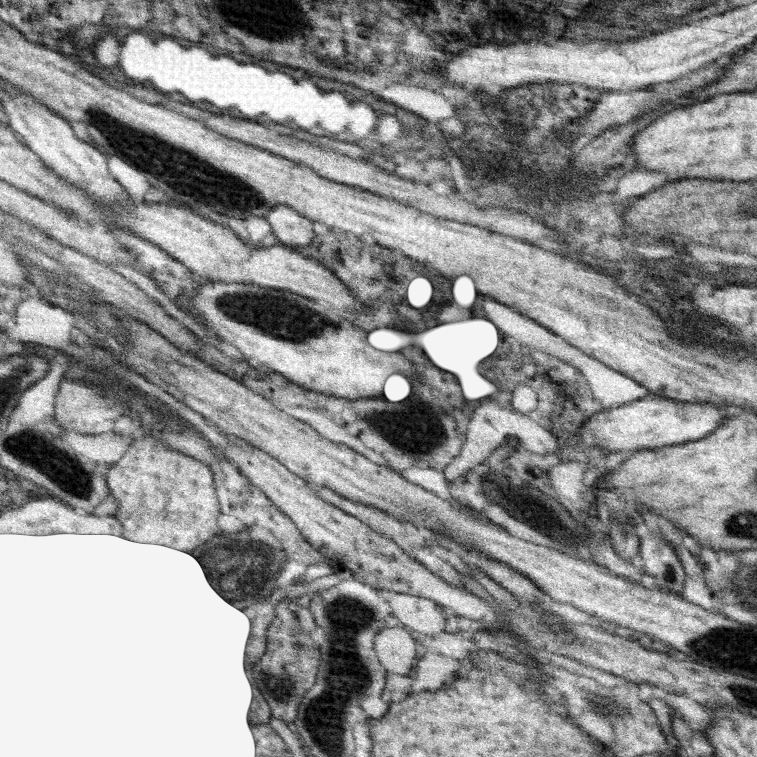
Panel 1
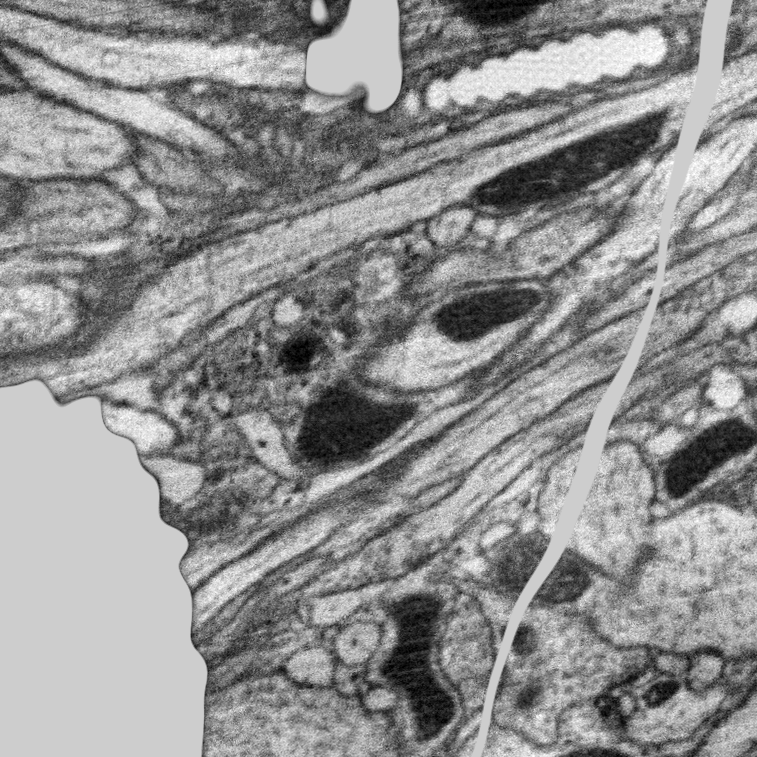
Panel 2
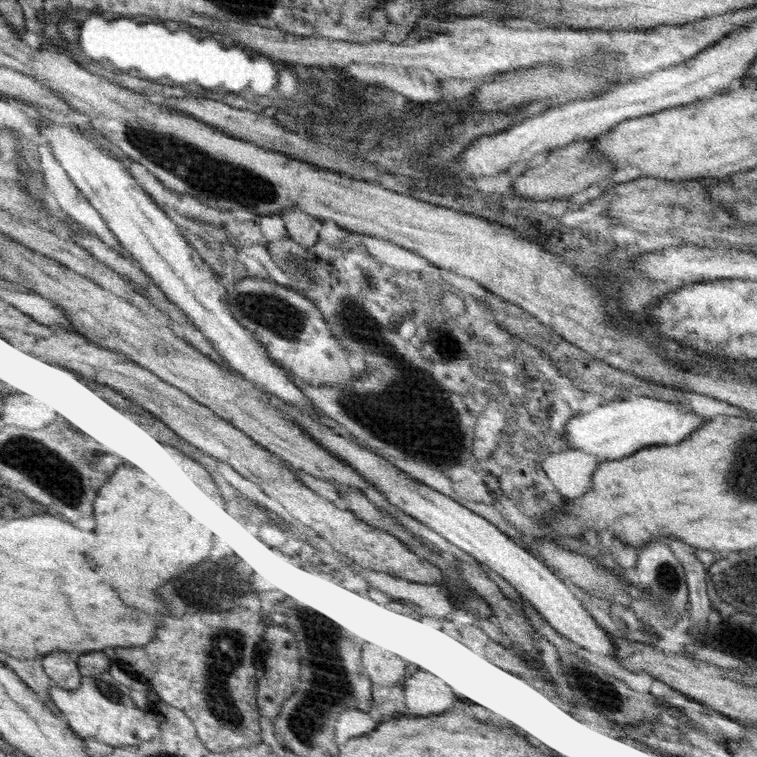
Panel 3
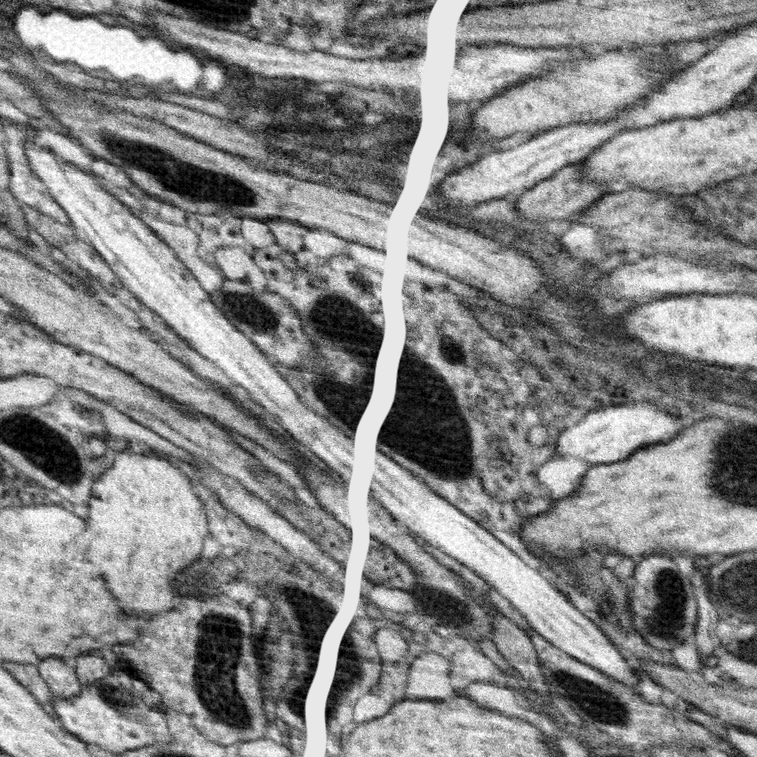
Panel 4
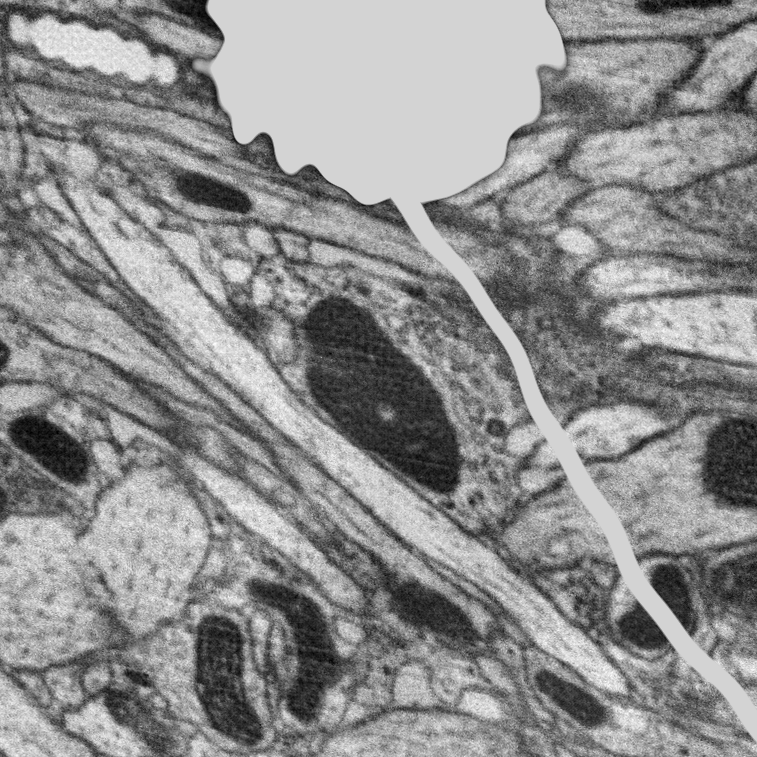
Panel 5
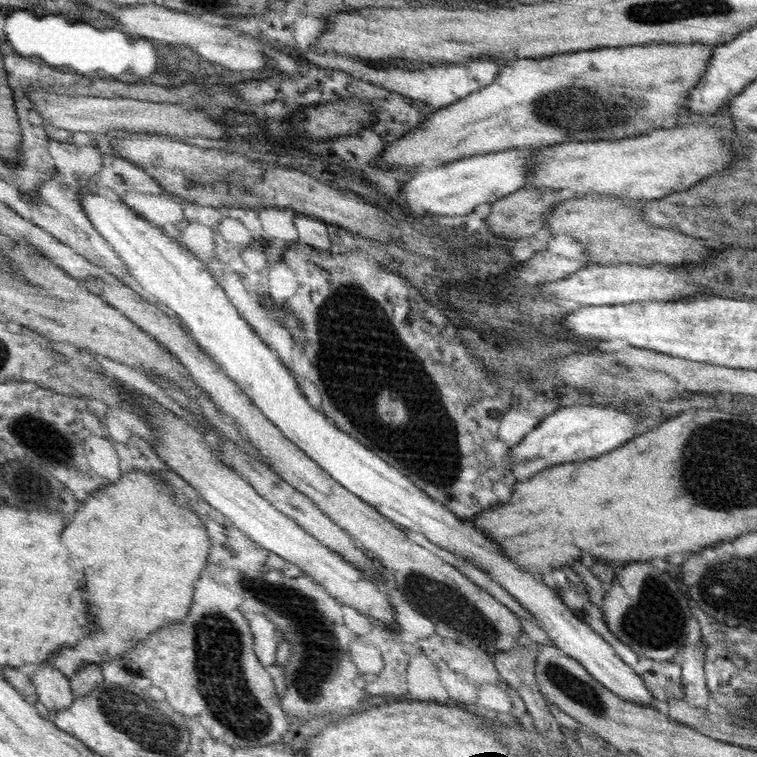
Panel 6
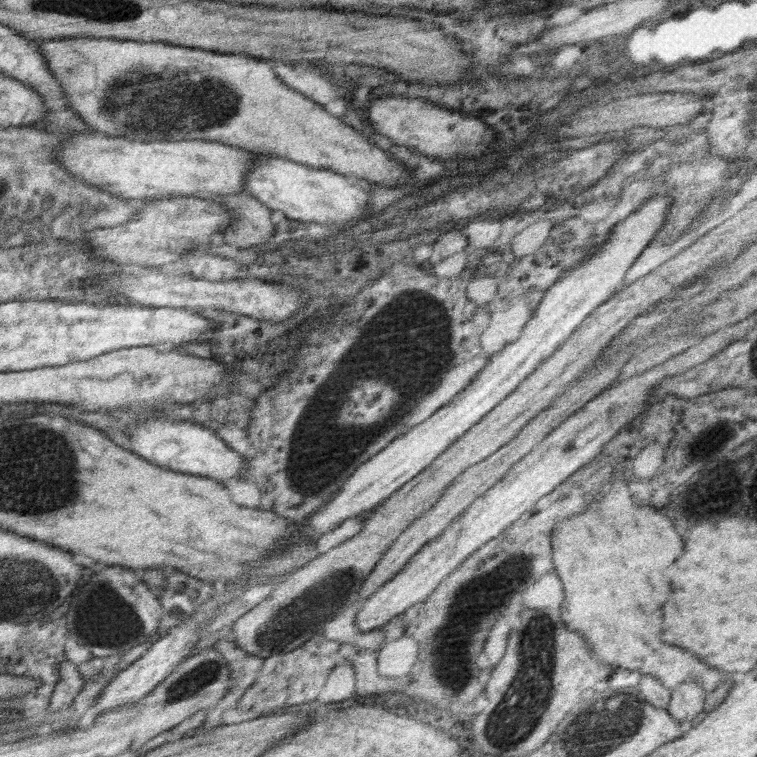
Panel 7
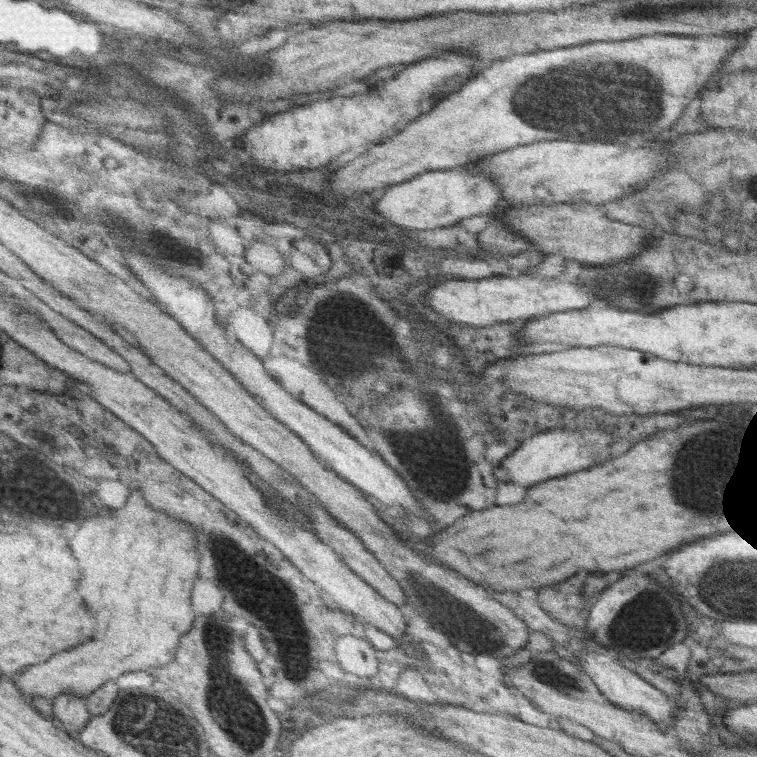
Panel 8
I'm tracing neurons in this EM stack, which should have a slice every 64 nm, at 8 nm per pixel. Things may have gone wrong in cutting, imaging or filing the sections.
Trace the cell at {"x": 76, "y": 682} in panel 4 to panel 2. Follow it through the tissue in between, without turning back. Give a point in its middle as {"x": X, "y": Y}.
{"x": 705, "y": 667}

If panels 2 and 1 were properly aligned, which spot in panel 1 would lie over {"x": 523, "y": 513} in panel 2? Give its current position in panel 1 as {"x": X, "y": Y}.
{"x": 235, "y": 518}

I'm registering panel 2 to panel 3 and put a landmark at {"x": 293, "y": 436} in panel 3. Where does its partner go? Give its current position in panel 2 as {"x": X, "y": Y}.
{"x": 474, "y": 430}

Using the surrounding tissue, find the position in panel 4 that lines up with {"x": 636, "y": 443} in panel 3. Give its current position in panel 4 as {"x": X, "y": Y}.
{"x": 633, "y": 446}

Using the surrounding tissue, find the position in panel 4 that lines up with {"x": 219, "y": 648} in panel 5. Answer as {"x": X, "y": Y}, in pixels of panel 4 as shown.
{"x": 213, "y": 642}

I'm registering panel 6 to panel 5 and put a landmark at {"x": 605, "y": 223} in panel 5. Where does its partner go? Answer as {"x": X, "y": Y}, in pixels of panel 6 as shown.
{"x": 602, "y": 229}

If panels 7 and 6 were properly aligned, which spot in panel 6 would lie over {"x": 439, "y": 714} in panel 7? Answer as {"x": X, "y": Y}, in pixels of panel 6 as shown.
{"x": 320, "y": 710}

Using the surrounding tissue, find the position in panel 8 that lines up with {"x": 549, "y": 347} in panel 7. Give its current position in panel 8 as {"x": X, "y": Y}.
{"x": 207, "y": 347}

